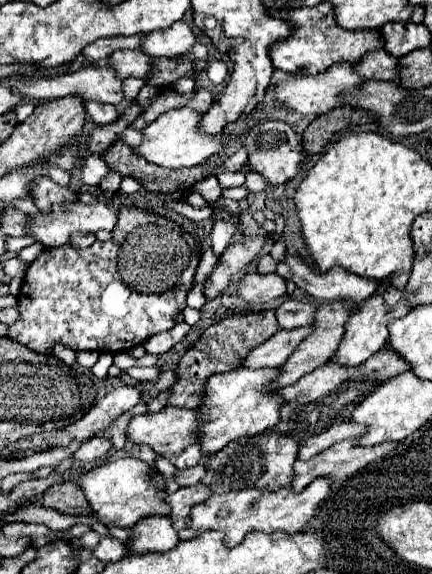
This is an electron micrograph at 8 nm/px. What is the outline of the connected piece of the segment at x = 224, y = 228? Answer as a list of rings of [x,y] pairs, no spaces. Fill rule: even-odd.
[[[227,221],[215,223],[215,229],[211,233],[211,247],[215,257],[219,257],[225,251],[233,235],[235,235],[235,227],[231,227],[231,223]]]

